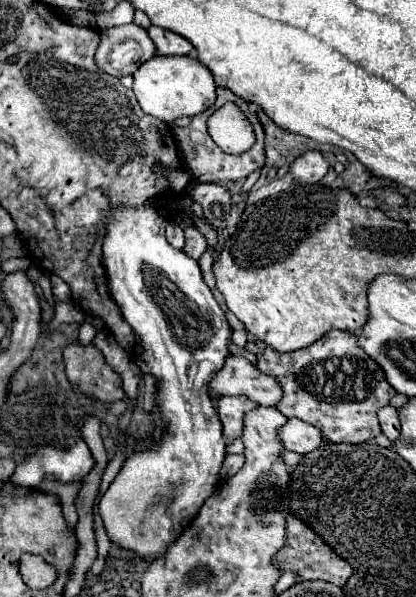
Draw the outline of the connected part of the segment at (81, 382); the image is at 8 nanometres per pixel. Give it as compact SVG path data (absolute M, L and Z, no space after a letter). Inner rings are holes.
M70 344L64 348L66 374L86 396L108 404L125 398L120 376L106 364L104 354L94 346Z

